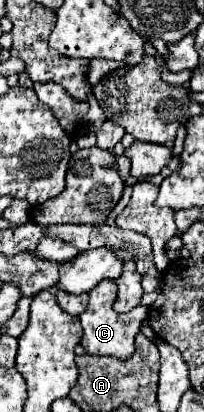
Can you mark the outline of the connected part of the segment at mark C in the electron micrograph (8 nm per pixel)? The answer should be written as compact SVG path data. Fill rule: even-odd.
M103 280L89 292L89 304L87 304L85 312L79 316L79 320L83 324L81 346L87 350L87 354L99 354L99 356L111 354L111 356L127 358L135 350L133 338L141 330L141 322L147 318L147 308L135 308L127 314L117 314L113 310L115 296L117 296L115 280Z

